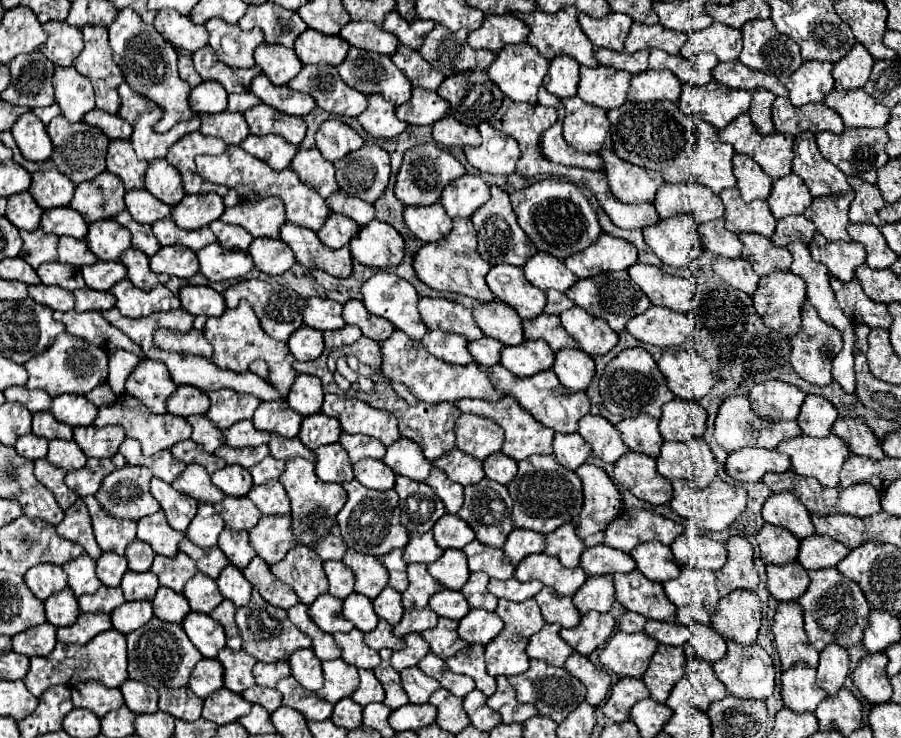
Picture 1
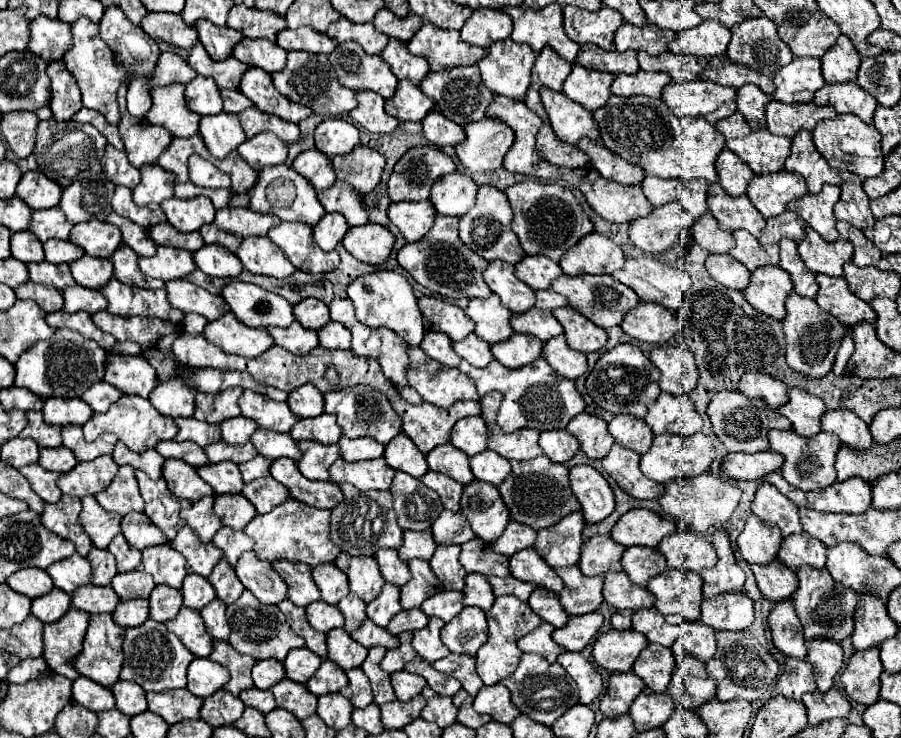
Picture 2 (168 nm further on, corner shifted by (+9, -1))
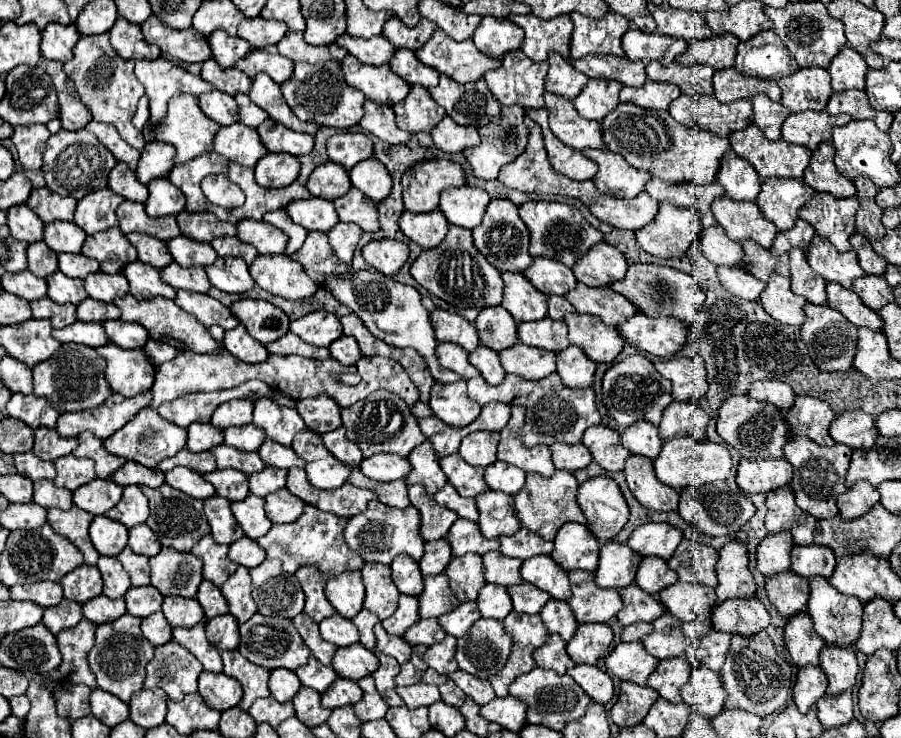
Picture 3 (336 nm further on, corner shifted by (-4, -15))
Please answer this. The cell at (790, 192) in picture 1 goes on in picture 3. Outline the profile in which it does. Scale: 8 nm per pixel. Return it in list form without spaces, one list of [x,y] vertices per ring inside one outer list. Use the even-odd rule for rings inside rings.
[[[771,177],[761,185],[757,205],[763,215],[775,223],[775,227],[785,231],[793,227],[799,217],[799,209],[815,195],[815,191],[803,179],[781,179]]]

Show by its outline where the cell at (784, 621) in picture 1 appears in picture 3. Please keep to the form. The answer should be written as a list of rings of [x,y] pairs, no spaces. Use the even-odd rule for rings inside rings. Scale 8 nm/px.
[[[807,611],[793,615],[785,625],[785,647],[791,653],[791,659],[797,667],[817,665],[819,651],[825,641],[815,633],[813,621]]]

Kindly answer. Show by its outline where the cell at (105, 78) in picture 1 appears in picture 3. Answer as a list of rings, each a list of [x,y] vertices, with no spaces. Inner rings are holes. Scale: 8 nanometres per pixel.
[[[103,33],[97,37],[81,37],[77,41],[77,45],[73,49],[73,59],[69,59],[65,63],[65,73],[75,83],[77,95],[79,95],[81,103],[91,111],[93,121],[115,125],[119,135],[129,145],[143,151],[145,139],[143,139],[141,131],[133,127],[131,119],[135,115],[137,101],[145,95],[145,87],[141,87],[141,83],[135,79],[133,65],[135,65],[133,59],[121,59],[113,51],[113,47],[109,43],[109,35]]]

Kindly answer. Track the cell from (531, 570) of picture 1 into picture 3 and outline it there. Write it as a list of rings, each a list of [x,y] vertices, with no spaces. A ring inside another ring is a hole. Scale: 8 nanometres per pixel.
[[[549,555],[531,557],[531,559],[523,561],[521,575],[523,575],[523,581],[535,583],[535,587],[547,591],[555,599],[567,601],[571,595],[567,571],[557,567],[557,563],[553,563],[553,559]]]

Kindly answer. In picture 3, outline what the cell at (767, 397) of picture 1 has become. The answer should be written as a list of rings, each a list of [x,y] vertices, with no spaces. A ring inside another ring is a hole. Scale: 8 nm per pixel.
[[[755,381],[749,385],[749,395],[757,401],[773,403],[777,409],[793,407],[793,399],[795,399],[793,389],[781,381]]]

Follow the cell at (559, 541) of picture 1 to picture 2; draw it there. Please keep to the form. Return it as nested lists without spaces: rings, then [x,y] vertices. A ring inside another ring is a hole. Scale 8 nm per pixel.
[[[570,513],[552,529],[538,531],[534,549],[550,567],[572,567],[580,559],[584,519],[582,513]]]

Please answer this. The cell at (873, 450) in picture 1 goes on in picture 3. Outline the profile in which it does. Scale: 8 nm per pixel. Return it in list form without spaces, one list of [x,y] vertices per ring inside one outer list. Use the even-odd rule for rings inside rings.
[[[847,409],[831,421],[829,435],[851,449],[869,449],[879,433],[871,415],[861,409]]]

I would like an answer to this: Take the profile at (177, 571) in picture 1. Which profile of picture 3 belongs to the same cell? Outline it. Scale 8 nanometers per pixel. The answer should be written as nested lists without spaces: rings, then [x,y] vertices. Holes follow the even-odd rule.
[[[163,547],[163,551],[151,559],[151,585],[161,595],[193,599],[203,581],[201,571],[203,561],[197,555]]]

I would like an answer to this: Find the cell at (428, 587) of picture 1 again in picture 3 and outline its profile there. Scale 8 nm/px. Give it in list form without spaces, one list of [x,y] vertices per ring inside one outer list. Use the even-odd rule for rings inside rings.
[[[445,573],[425,577],[425,589],[419,595],[419,615],[421,617],[441,617],[453,611],[457,605],[459,601],[451,591],[449,579]]]

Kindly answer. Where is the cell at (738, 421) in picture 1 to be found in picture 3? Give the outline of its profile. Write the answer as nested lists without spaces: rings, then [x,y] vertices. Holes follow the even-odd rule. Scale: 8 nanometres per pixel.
[[[733,395],[719,407],[717,433],[743,457],[783,457],[783,445],[789,441],[789,429],[785,419],[781,419],[781,411],[771,403],[755,401],[749,395]]]

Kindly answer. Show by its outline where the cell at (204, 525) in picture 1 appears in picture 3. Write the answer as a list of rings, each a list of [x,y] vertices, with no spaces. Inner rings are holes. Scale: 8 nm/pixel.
[[[213,495],[213,497],[205,499],[205,517],[211,525],[211,535],[217,543],[231,545],[245,535],[243,529],[239,527],[239,523],[235,521],[229,501],[225,497]]]

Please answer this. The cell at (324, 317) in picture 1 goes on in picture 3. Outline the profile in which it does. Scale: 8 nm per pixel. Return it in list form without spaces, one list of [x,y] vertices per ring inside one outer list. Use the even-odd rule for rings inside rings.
[[[323,309],[293,321],[289,331],[299,335],[305,343],[311,343],[317,347],[329,347],[335,339],[339,339],[343,335],[339,317],[335,313],[329,313]]]

